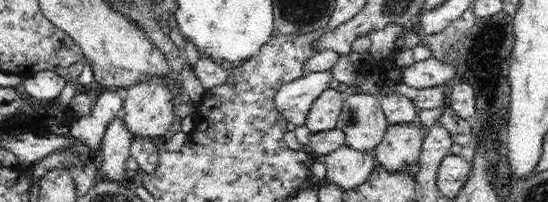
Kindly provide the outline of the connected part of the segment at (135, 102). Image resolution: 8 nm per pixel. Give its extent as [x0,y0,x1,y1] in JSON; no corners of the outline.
[121,77,177,140]

